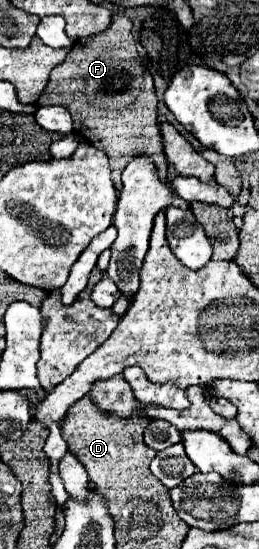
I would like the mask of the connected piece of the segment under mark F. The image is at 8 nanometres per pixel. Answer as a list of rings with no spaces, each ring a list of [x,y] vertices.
[[[111,16],[111,24],[105,32],[97,36],[89,36],[89,40],[77,40],[71,48],[71,54],[63,64],[53,68],[49,76],[49,84],[45,86],[43,94],[37,100],[37,106],[51,106],[61,104],[69,110],[73,118],[73,132],[103,150],[109,156],[111,162],[111,176],[117,190],[121,190],[121,172],[127,166],[129,158],[135,154],[149,154],[153,156],[153,162],[159,170],[159,178],[167,182],[167,160],[163,154],[163,142],[159,134],[159,122],[157,122],[157,96],[155,86],[149,70],[145,68],[141,56],[137,54],[135,40],[131,36],[131,22],[125,16]]]

